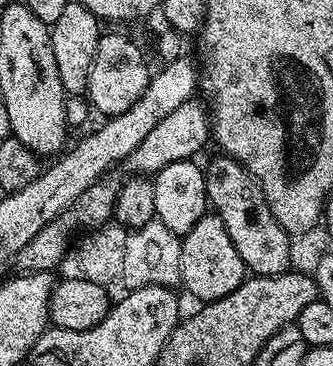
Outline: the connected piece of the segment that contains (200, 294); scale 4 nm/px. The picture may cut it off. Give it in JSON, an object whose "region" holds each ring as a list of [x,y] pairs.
{"region":[[[206,213],[199,221],[195,221],[195,229],[191,229],[182,238],[179,253],[180,286],[186,287],[202,304],[213,303],[216,299],[227,297],[247,277],[247,268],[243,257],[239,257],[235,244],[227,233],[227,225],[215,213]]]}

